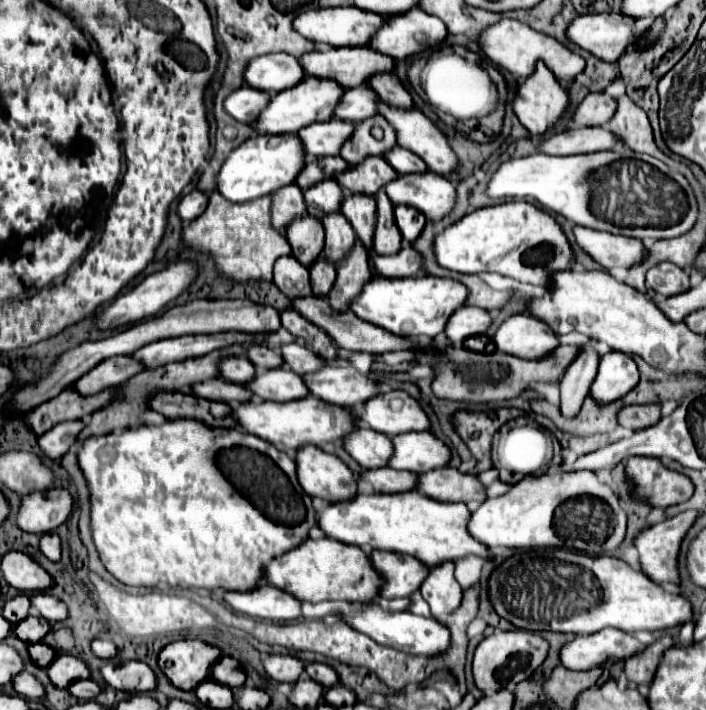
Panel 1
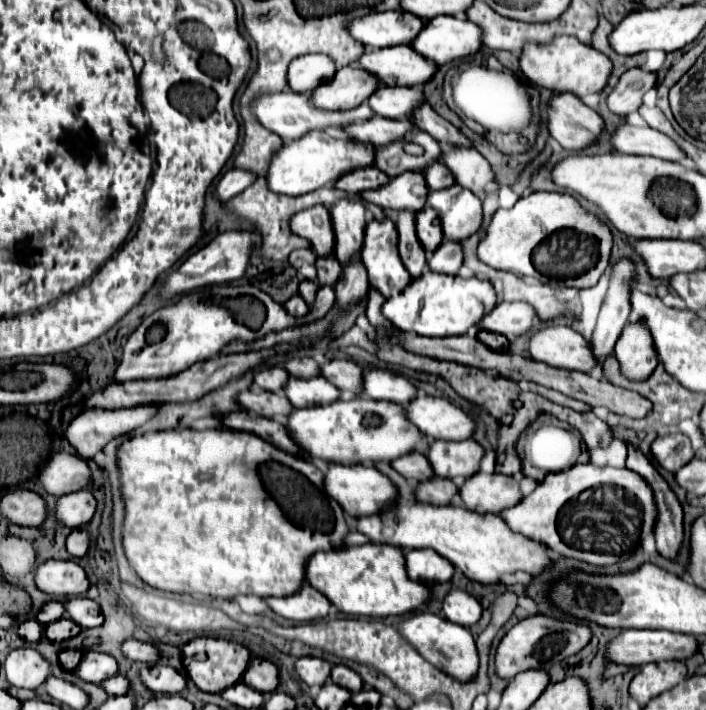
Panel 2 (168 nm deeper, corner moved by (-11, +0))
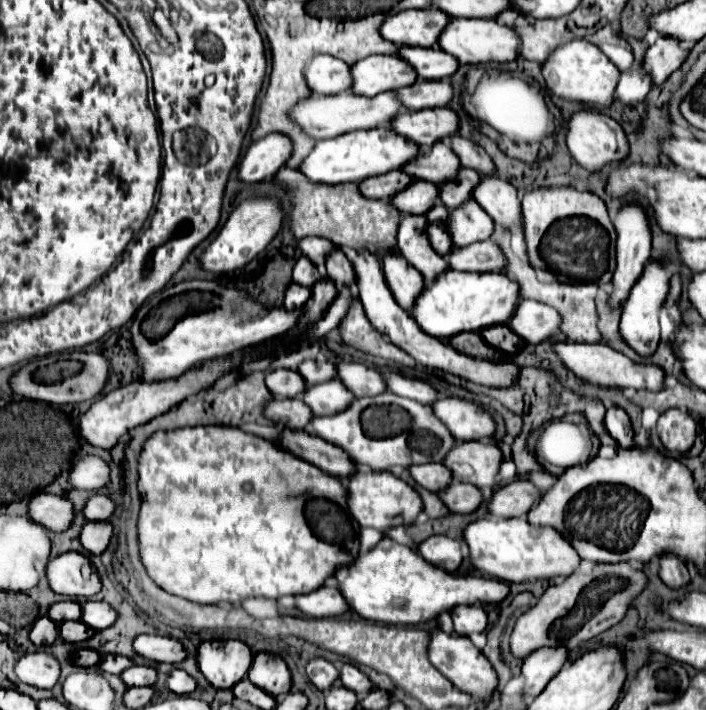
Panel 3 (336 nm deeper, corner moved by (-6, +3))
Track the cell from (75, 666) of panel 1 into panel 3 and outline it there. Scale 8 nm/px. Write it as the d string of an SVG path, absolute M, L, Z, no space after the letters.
M105 655L105 657L101 657L101 661L95 667L101 673L115 673L115 675L119 675L119 671L127 669L129 665L131 665L131 661L127 657L123 657L123 655Z

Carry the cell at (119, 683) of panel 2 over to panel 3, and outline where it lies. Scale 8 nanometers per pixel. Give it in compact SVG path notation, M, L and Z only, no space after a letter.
M131 665L127 671L123 671L121 675L121 681L127 685L127 687L141 687L141 685L153 685L155 683L155 669L151 667L141 667L141 665Z

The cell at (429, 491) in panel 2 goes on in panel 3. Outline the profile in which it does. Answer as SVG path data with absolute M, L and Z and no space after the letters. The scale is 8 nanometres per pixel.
M451 481L437 495L449 507L449 511L453 511L453 513L471 513L481 503L479 489L475 485L461 483L461 481Z

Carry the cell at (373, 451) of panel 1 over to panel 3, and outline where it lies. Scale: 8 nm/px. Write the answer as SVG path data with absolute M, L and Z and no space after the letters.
M425 463L425 465L411 465L409 467L411 477L429 491L439 491L439 487L445 487L451 483L451 471L443 463Z

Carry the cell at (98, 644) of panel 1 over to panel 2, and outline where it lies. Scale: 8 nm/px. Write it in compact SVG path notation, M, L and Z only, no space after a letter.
M130 638L122 644L122 652L126 658L136 660L136 662L144 662L144 664L156 664L160 662L160 650L154 644L148 642L140 642L136 638Z

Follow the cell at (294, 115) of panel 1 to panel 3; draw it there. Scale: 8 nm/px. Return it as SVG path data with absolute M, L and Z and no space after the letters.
M371 55L351 65L351 91L373 97L415 83L417 75L397 55Z

